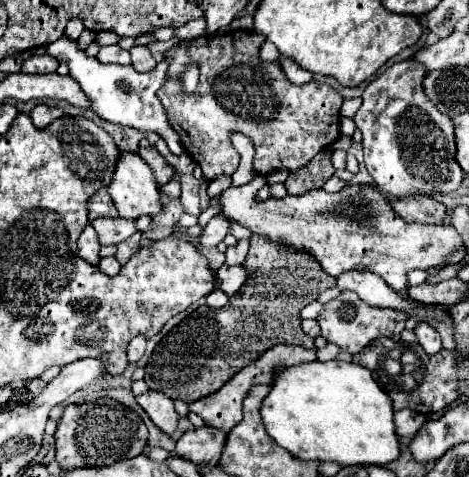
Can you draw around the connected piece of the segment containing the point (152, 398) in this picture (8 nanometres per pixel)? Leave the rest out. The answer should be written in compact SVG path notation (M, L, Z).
M148 389L146 393L138 395L136 397L138 405L150 415L150 419L168 435L172 435L172 431L176 429L178 425L178 413L174 411L174 405L172 405L172 399L158 393L158 391L152 391Z

